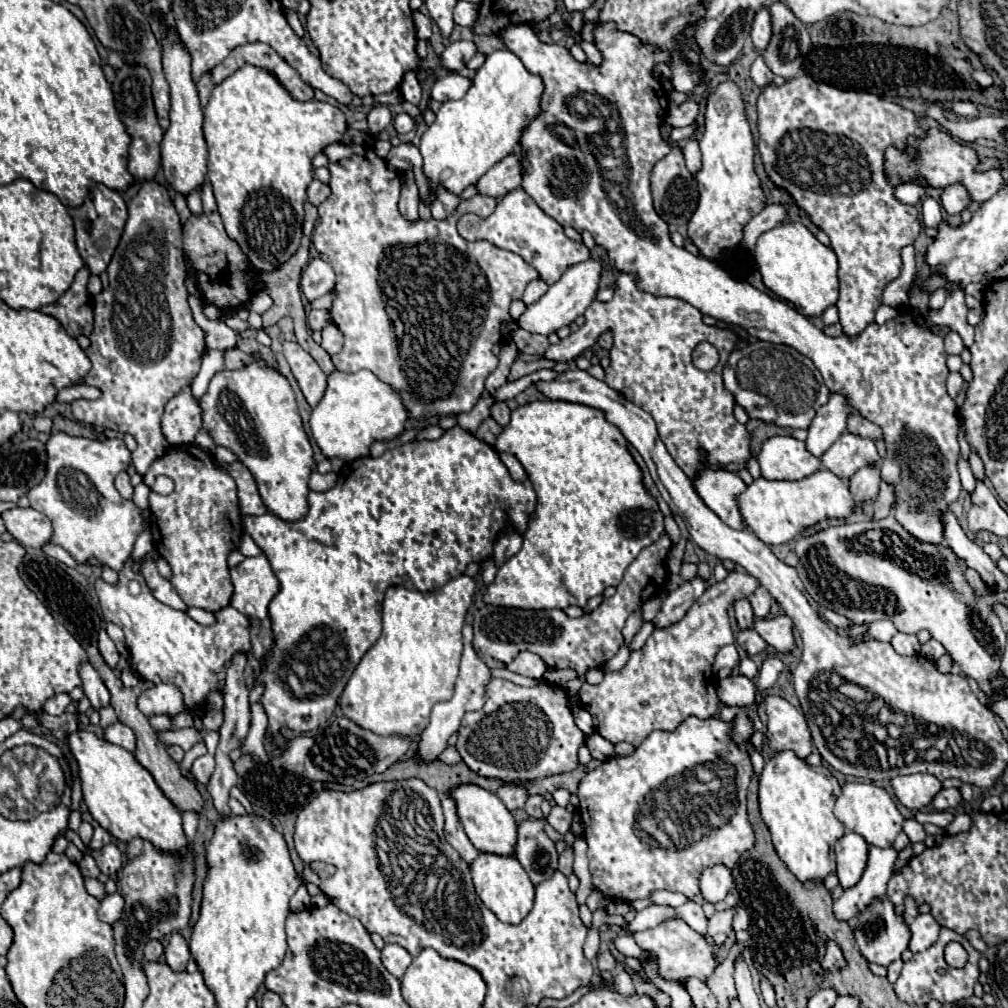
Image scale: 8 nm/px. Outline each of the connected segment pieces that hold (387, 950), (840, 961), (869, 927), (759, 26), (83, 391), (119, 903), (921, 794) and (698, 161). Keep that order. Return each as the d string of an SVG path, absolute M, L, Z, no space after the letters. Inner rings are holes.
M386 945L382 949L382 963L392 975L400 979L412 963L412 955L402 945Z
M830 941L828 949L826 949L826 955L824 955L824 961L822 961L822 969L830 971L830 969L838 969L842 965L844 965L844 957L842 957L840 949L834 941Z
M884 897L874 899L874 901L872 901L864 911L860 911L858 917L856 917L854 939L856 939L856 945L858 945L860 953L862 953L870 963L878 963L878 965L888 967L892 961L900 959L900 955L902 955L904 949L908 949L910 937L912 937L912 931L910 931L908 923L906 923L904 915L896 911L896 905L894 905L890 899L884 899Z
M760 9L752 23L752 43L756 45L756 49L764 51L770 39L772 39L772 17L768 9Z
M74 385L68 389L62 389L56 397L56 401L66 401L72 403L76 399L98 399L102 393L98 387L90 387L90 385Z
M116 891L112 895L106 895L100 903L100 909L98 909L98 917L106 923L114 923L120 919L122 915L122 907L124 907L124 897Z
M916 773L916 775L894 777L892 787L894 787L898 801L904 807L912 811L920 811L932 803L936 793L942 789L942 783L934 775Z
M692 137L688 139L686 147L682 149L684 151L684 159L686 159L686 167L692 175L696 175L702 167L702 155L700 155L700 149L698 149L698 141Z

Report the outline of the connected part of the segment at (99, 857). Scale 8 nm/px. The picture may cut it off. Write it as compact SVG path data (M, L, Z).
M114 843L104 845L102 849L88 849L88 855L92 855L96 859L96 865L100 867L100 871L110 877L114 877L118 873L118 869L122 867L122 853Z

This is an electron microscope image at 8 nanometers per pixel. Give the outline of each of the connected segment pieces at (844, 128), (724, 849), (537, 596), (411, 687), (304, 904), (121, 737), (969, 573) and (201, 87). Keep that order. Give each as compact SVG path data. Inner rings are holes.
M810 75L794 77L794 79L786 81L784 85L766 85L764 91L762 91L762 95L758 97L756 109L758 109L758 133L760 133L760 137L758 137L758 153L760 153L760 159L762 159L762 163L764 163L764 171L766 171L768 179L770 179L776 187L784 189L784 191L792 197L792 201L794 201L800 209L808 213L808 217L812 219L812 223L814 223L816 227L820 227L820 229L830 237L830 249L832 249L832 251L836 253L836 257L838 257L840 297L838 297L836 307L838 307L838 311L840 311L840 323L842 323L844 333L856 335L856 333L864 331L864 325L868 325L868 323L874 321L874 313L876 313L876 309L882 305L882 291L884 291L884 287L886 287L890 281L894 281L894 279L900 275L900 271L902 271L902 257L900 257L902 249L904 249L906 245L912 245L914 239L916 239L918 233L920 233L920 221L918 221L918 211L916 211L916 207L906 205L906 203L902 203L902 201L898 201L898 199L894 197L894 187L892 187L892 183L890 183L888 177L886 177L886 149L894 145L898 151L904 151L906 155L910 155L912 159L916 159L916 153L914 153L912 147L908 145L908 139L910 139L910 137L924 139L926 133L924 133L924 129L922 129L918 117L916 117L910 109L904 109L902 105L892 103L892 101L888 101L888 99L882 99L882 97L878 97L878 95L874 95L874 93L868 93L868 91L844 91L844 89L836 89L836 87L826 85L826 83L822 83L822 81L814 81Z
M688 717L674 731L652 731L644 743L628 757L610 757L580 781L580 817L588 843L588 861L594 887L608 899L636 901L648 897L654 889L684 893L688 899L704 905L698 891L698 877L704 869L726 865L732 869L740 855L754 847L754 831L746 813L746 791L754 775L750 753L740 749L732 735L734 723L720 717ZM648 795L648 811L662 811L666 817L680 819L680 837L674 845L660 847L640 837L636 827L638 811Z
M534 401L528 405L522 405L518 409L512 411L512 421L510 425L500 433L500 437L496 439L496 451L506 451L512 453L526 469L528 479L532 481L536 495L538 495L538 503L536 509L528 521L528 531L524 533L524 543L522 549L510 557L510 561L506 561L498 573L492 585L488 585L486 593L484 593L484 603L488 605L500 605L500 607L518 607L518 609L566 609L568 605L576 605L576 607L584 607L588 603L588 599L602 595L602 591L610 585L618 585L622 581L622 575L626 571L626 567L636 559L636 555L648 547L650 543L658 541L666 529L664 529L664 513L658 507L658 501L650 495L650 491L644 487L644 475L640 465L634 461L632 453L628 451L628 441L626 437L620 433L620 429L612 423L606 421L604 411L600 409L592 409L588 405L580 405L580 403L570 403L570 401Z
M468 575L454 577L444 587L420 593L404 587L390 587L382 603L382 635L366 651L366 655L356 665L352 677L340 699L344 715L356 721L360 727L370 729L378 735L416 735L428 727L430 711L438 701L448 701L454 693L454 683L458 679L460 657L464 649L462 627L466 621L468 607L472 605L476 583Z
M301 884L297 892L290 898L290 909L291 911L302 911L311 907L311 896L306 889L306 884Z
M118 721L118 723L114 723L114 725L110 725L110 727L106 729L104 739L106 739L108 743L120 745L120 747L124 747L126 751L134 753L134 747L136 747L134 733L132 733L132 729L130 729L130 727L126 727L126 725L124 725L124 723L120 723L120 721Z
M966 569L966 577L968 577L968 583L970 583L978 593L986 593L986 591L990 591L990 589L984 585L984 581L980 579L980 575L978 575L974 569Z
M204 73L204 75L200 77L200 81L198 81L198 95L200 95L200 103L202 103L202 107L206 105L206 101L208 101L208 97L210 97L212 87L214 87L214 83L212 83L210 73Z

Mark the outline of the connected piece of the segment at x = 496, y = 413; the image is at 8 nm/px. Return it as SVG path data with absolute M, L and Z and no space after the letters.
M498 401L498 403L492 405L492 419L496 423L500 423L502 427L508 425L508 421L510 421L510 409L508 409L508 405L504 401Z

